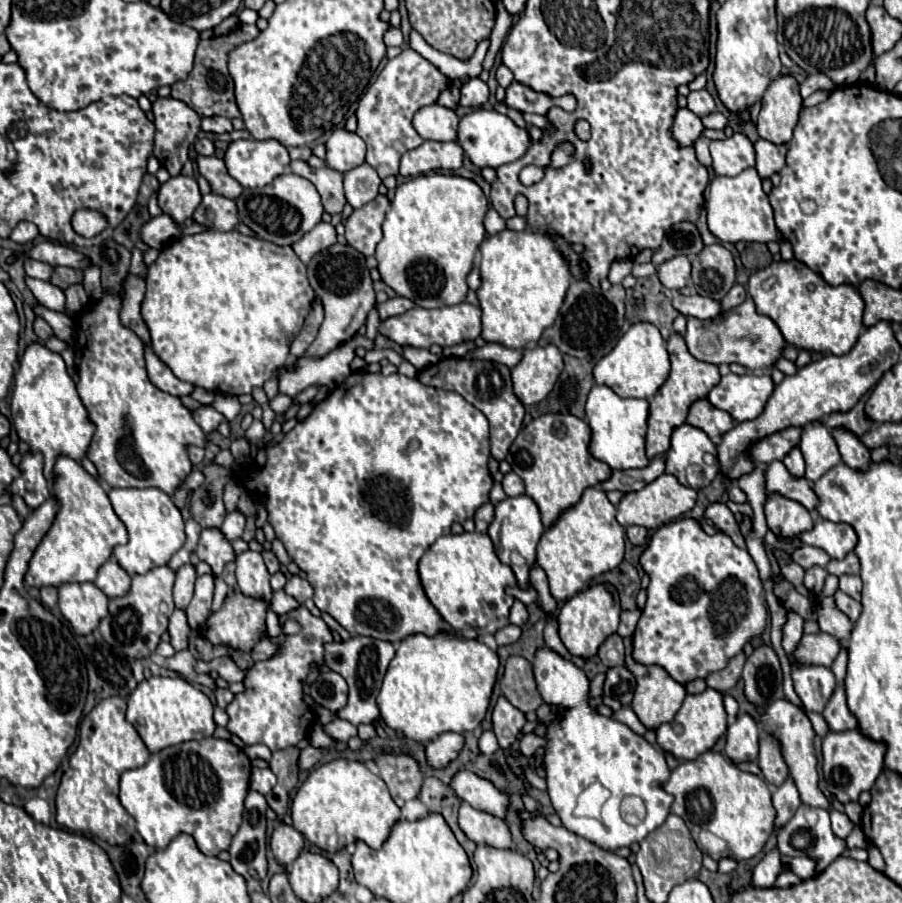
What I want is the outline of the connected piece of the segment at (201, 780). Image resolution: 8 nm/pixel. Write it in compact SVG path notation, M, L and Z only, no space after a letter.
M207 737L161 749L143 767L123 771L119 799L137 821L145 843L157 851L165 849L175 835L187 833L193 835L201 853L219 855L229 849L231 837L239 829L249 775L251 761L243 749L231 741Z

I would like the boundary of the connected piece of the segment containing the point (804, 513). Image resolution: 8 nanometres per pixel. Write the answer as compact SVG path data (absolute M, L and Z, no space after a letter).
M769 497L769 501L765 501L765 517L767 527L783 539L799 537L813 529L811 513L795 501L785 501L785 497Z

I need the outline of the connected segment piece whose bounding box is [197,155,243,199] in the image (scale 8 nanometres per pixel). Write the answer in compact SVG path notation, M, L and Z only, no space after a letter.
M199 155L197 167L199 167L199 173L209 181L209 185L215 193L229 197L229 199L237 199L243 193L243 187L237 181L233 181L233 177L229 177L223 159L219 159L215 155L213 157Z

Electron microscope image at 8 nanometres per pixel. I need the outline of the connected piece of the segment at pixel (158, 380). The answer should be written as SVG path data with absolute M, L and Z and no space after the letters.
M145 347L145 359L147 359L147 373L149 373L149 381L169 393L169 395L175 395L175 397L185 397L185 395L191 395L193 393L193 385L191 383L185 383L181 379L177 379L173 375L173 371L167 367L167 363L163 363L151 349Z

